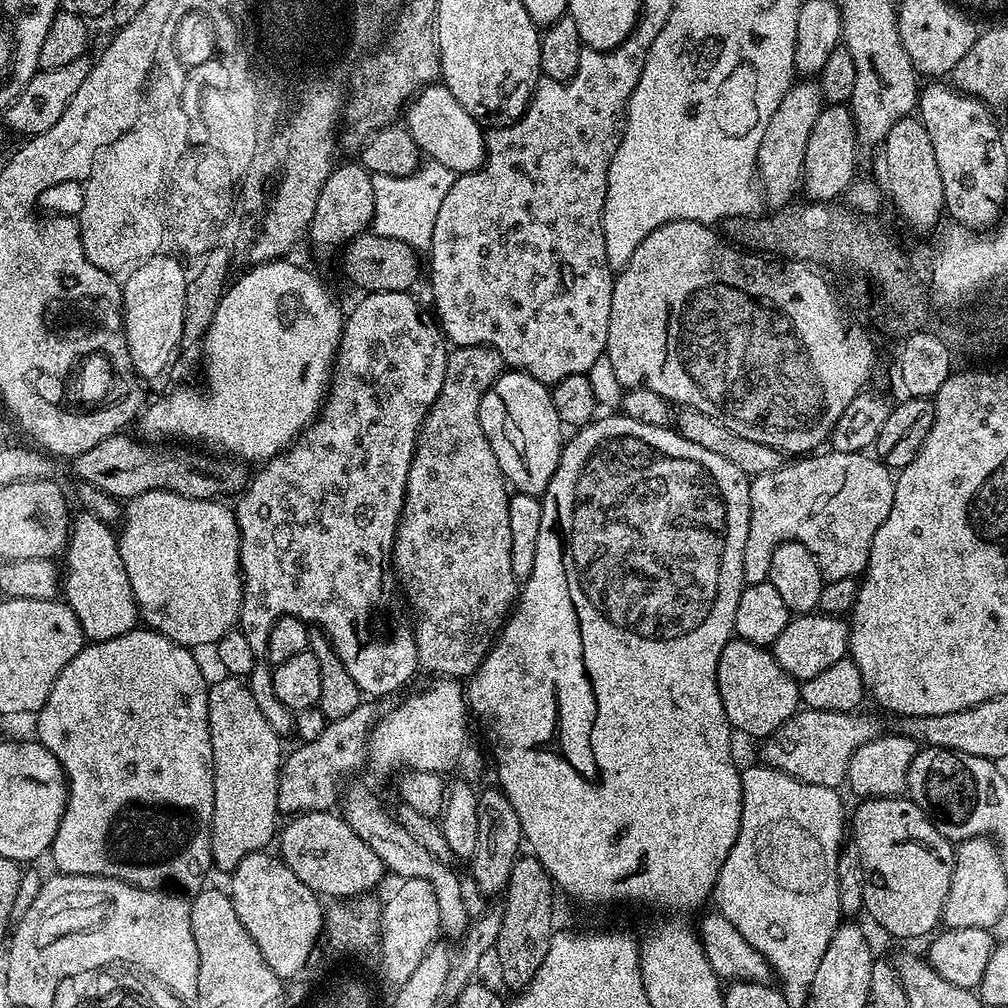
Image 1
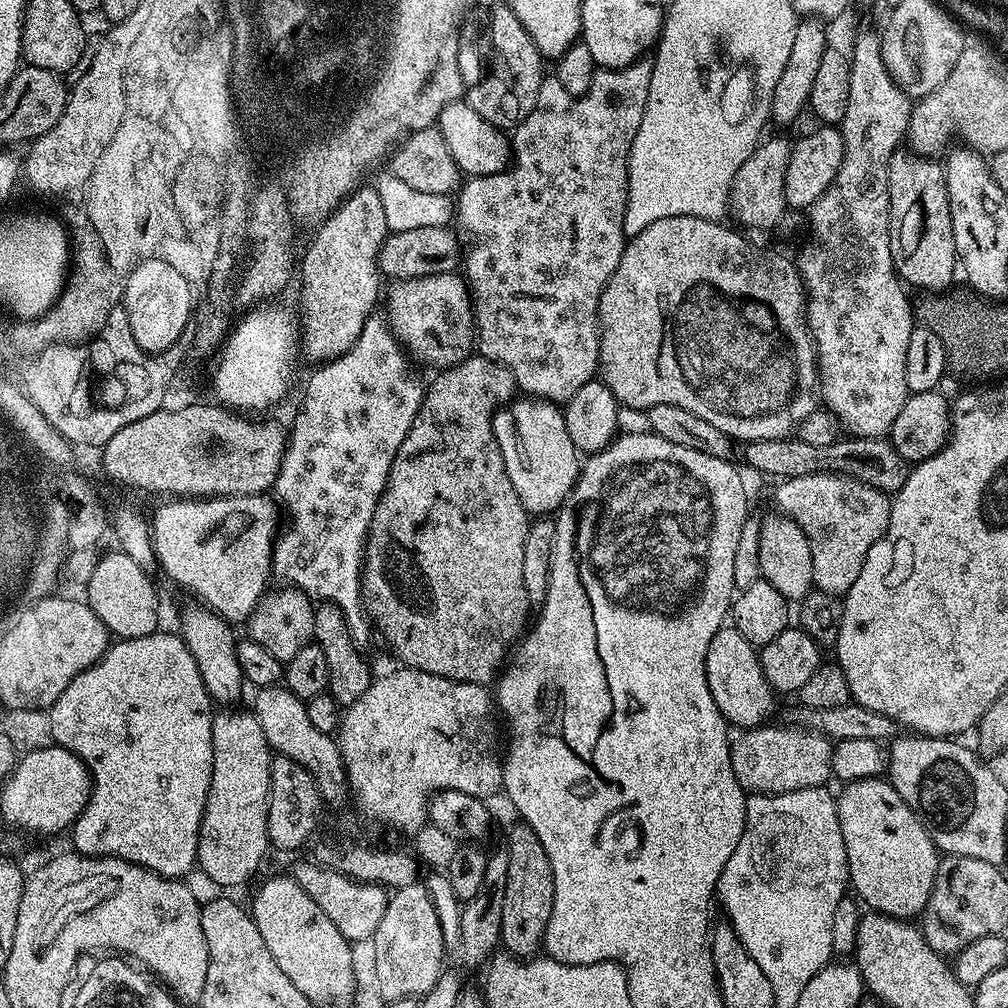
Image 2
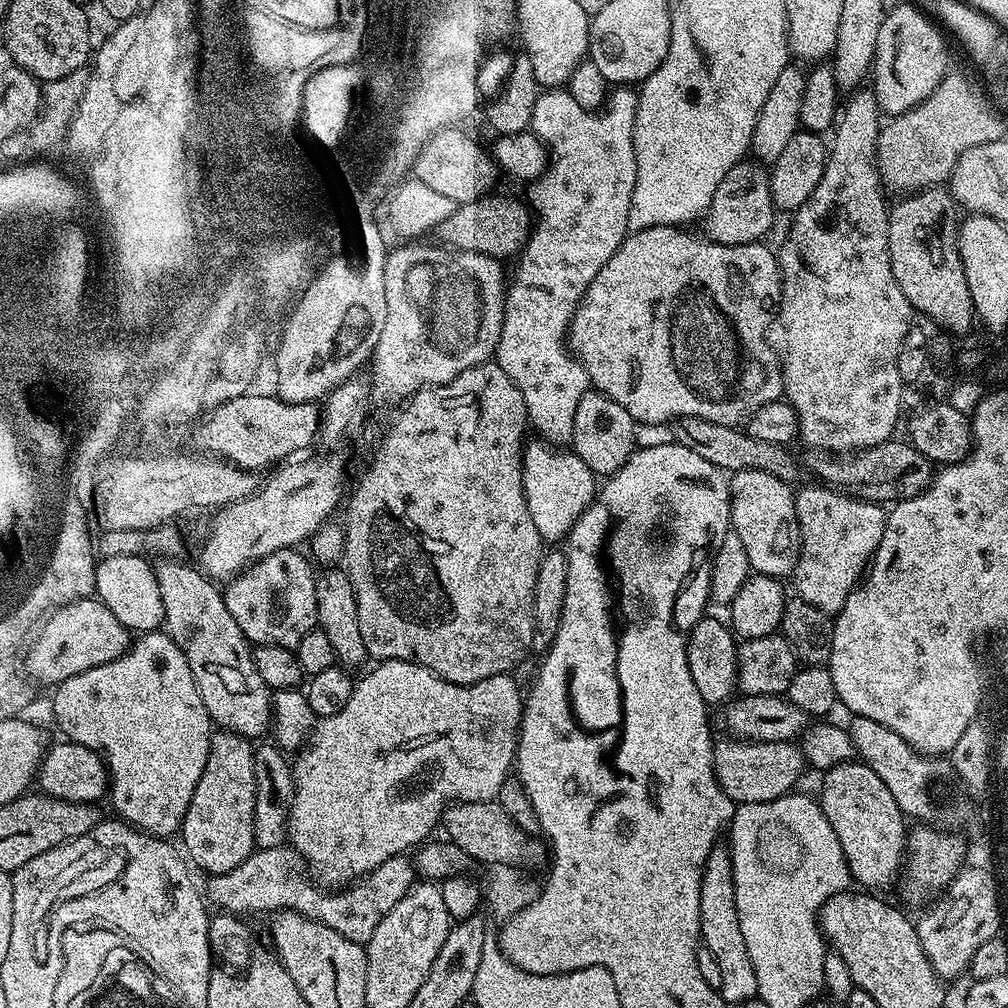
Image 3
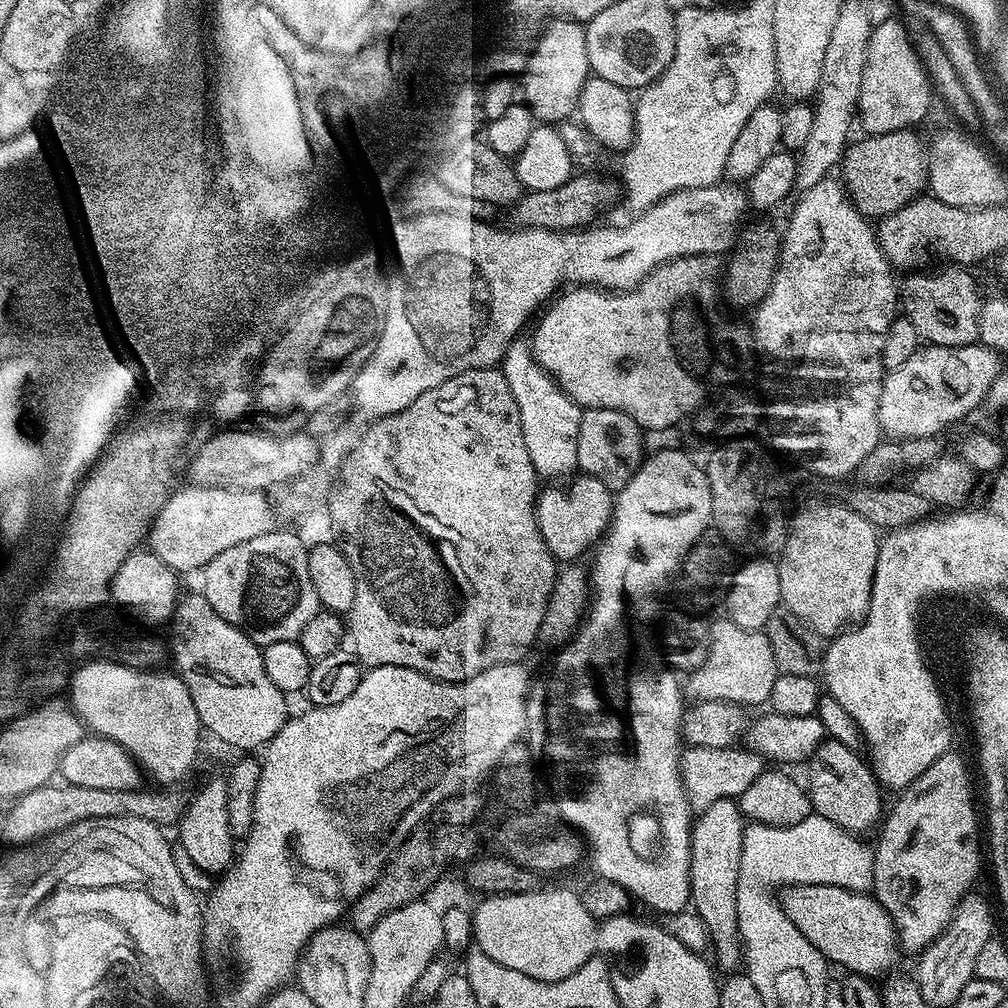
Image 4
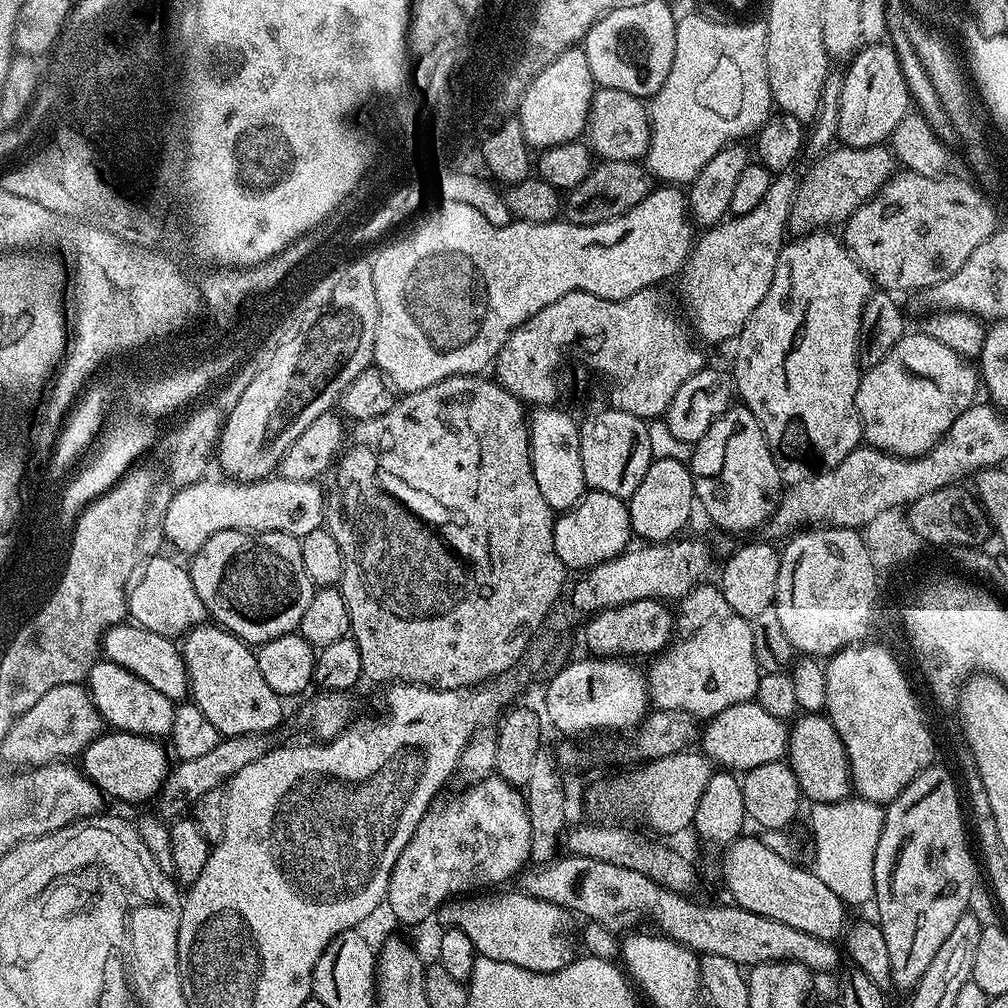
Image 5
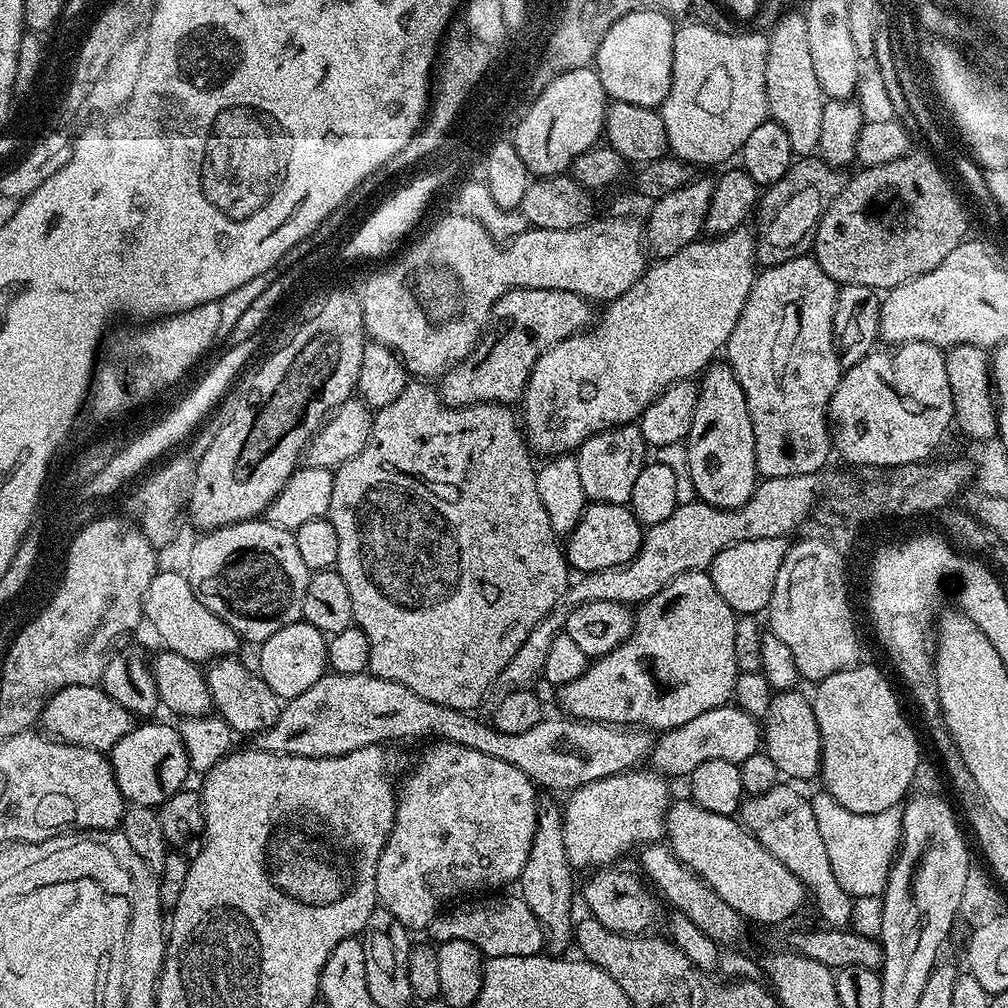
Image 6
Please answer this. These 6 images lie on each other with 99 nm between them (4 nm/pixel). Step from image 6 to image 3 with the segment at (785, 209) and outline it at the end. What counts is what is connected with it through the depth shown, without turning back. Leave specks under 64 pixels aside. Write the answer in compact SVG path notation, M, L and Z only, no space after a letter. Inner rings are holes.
M956 70L949 71L934 90L934 94L927 96L921 104L914 106L909 112L891 117L881 127L876 143L876 168L880 172L881 184L889 193L911 194L943 185L951 177L954 166L963 152L974 146L982 146L986 142L1005 139L1005 117L993 107L989 97L980 88L979 90L962 73Z

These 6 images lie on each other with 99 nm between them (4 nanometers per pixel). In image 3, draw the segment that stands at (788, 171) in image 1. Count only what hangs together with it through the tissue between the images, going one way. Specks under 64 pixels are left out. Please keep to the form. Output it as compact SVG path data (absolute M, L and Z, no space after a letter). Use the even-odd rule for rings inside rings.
M759 162L748 163L734 165L712 196L712 204L702 217L702 232L707 239L719 244L754 244L763 241L771 230L778 209L772 205L768 172Z

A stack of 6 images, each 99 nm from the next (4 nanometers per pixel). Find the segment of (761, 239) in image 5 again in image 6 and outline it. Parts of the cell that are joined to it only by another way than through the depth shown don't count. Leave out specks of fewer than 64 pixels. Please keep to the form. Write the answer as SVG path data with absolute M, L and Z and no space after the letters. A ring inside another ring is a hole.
M747 227L735 228L732 232L713 235L711 238L697 238L691 244L682 246L674 254L657 259L656 264L649 263L641 274L640 280L630 286L624 294L618 298L607 301L608 313L604 317L597 319L587 330L577 330L571 336L559 340L554 346L550 346L534 362L532 373L528 379L528 384L524 387L524 394L518 401L518 416L522 421L522 432L526 437L526 443L533 453L540 458L551 458L572 454L579 449L581 444L586 442L594 434L604 432L608 428L619 428L621 424L630 424L639 421L640 416L648 407L660 397L671 384L676 384L679 380L692 380L699 377L704 369L710 364L727 345L730 334L738 322L738 314L742 314L742 306L746 306L746 298L754 286L758 275L758 264L756 261L756 238L751 231L747 232Z

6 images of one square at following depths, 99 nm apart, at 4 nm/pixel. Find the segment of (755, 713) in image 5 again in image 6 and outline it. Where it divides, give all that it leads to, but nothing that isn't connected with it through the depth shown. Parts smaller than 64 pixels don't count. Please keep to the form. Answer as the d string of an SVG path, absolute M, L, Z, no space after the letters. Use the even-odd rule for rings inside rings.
M725 706L706 710L706 714L698 714L698 718L690 718L690 722L682 722L682 726L661 731L655 737L654 747L650 753L650 763L652 762L651 767L655 771L665 774L667 777L684 776L684 778L688 778L691 777L693 770L702 766L702 762L714 762L715 759L721 759L722 762L740 765L744 759L761 751L761 748L762 728L757 717L746 714L735 706Z

